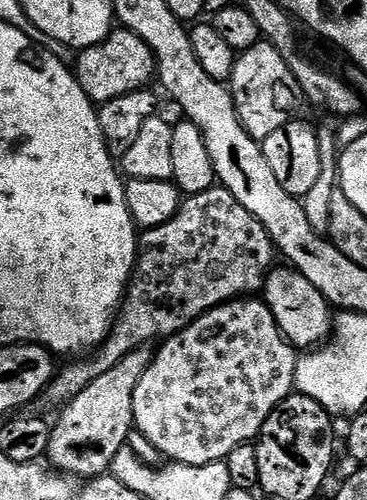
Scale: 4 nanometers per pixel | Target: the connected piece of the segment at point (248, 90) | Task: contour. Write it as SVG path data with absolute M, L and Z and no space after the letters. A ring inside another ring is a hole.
M265 41L252 45L252 49L235 58L228 86L244 129L259 141L276 133L280 125L289 123L300 104L298 82L296 77L292 77L292 69L288 69L288 61L284 61L280 49Z

